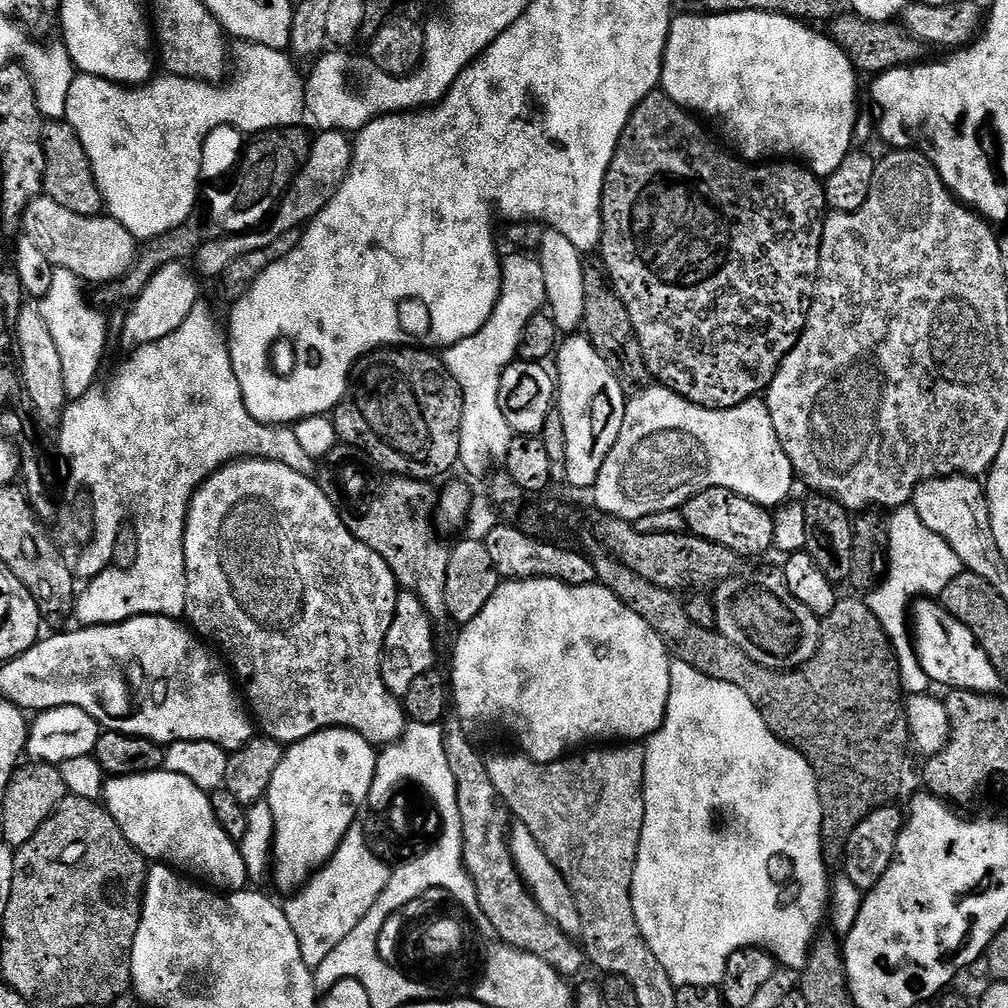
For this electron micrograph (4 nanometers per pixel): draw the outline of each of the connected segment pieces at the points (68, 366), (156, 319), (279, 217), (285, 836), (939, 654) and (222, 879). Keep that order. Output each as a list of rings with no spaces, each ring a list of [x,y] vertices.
[[[56,270],[53,274],[53,285],[39,301],[38,311],[49,334],[54,338],[54,346],[58,346],[64,380],[95,385],[100,363],[104,360],[104,351],[108,348],[108,324],[104,321],[104,316],[100,313],[103,311],[99,307],[93,306],[90,300],[88,305],[84,289],[86,288],[81,279],[72,272]]]
[[[184,262],[168,263],[157,271],[133,303],[134,310],[129,314],[122,330],[123,344],[134,350],[172,334],[197,303],[198,286],[193,277],[195,278],[193,269]]]
[[[321,131],[319,135],[317,140],[315,137],[311,141],[308,158],[300,167],[295,182],[288,187],[288,192],[280,201],[274,213],[274,219],[267,225],[269,228],[265,232],[262,232],[263,230],[251,230],[237,235],[224,234],[219,238],[206,241],[197,250],[194,257],[194,268],[200,276],[202,274],[204,276],[216,276],[216,278],[223,277],[224,271],[230,266],[230,262],[242,258],[242,254],[250,254],[250,250],[271,248],[275,240],[284,240],[287,237],[287,232],[294,231],[296,227],[299,229],[301,226],[307,225],[332,201],[336,192],[343,186],[344,180],[347,179],[349,170],[352,169],[354,144],[344,132]]]
[[[327,728],[321,732],[315,732],[310,738],[299,740],[294,745],[291,745],[285,751],[281,762],[278,763],[278,768],[274,772],[273,780],[269,784],[266,793],[266,800],[273,810],[273,818],[276,822],[275,827],[275,845],[274,845],[274,880],[276,876],[276,884],[284,892],[289,894],[295,893],[297,890],[304,887],[311,879],[312,875],[321,865],[327,863],[332,855],[339,850],[340,844],[344,840],[344,836],[351,828],[357,817],[361,815],[360,807],[363,804],[369,803],[368,795],[370,794],[370,786],[376,777],[376,757],[378,755],[377,749],[366,739],[361,732],[356,732],[352,728]]]
[[[932,598],[917,599],[912,606],[912,624],[913,620],[920,666],[932,681],[975,692],[996,694],[1003,689],[997,663],[981,645],[975,629],[966,626],[943,603]]]
[[[167,770],[137,776],[113,776],[104,781],[102,800],[123,836],[145,859],[166,863],[180,870],[187,868],[187,873],[200,874],[207,879],[204,879],[207,883],[226,892],[241,891],[249,885],[249,872],[237,841],[226,834],[217,820],[209,793],[194,786],[190,778]]]

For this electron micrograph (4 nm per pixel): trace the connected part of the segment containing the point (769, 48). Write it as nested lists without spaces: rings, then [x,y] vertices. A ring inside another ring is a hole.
[[[722,12],[696,15],[700,16],[677,15],[673,19],[672,29],[668,31],[668,46],[664,51],[664,73],[660,76],[664,95],[676,101],[685,110],[691,110],[701,117],[709,116],[710,119],[717,120],[728,135],[727,143],[749,162],[776,162],[781,158],[791,158],[793,161],[803,162],[817,177],[829,178],[834,175],[854,148],[852,135],[856,132],[856,75],[858,72],[851,56],[832,39],[831,35],[824,33],[823,36],[822,33],[815,32],[812,29],[815,27],[796,19],[795,16],[781,16],[778,12]]]

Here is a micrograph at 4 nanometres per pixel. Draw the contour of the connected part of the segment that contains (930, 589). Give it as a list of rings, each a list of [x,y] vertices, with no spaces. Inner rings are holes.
[[[905,506],[891,513],[892,521],[886,524],[886,552],[890,557],[890,567],[886,578],[878,587],[873,587],[864,601],[872,613],[887,628],[894,624],[907,623],[911,602],[919,596],[938,596],[948,588],[949,583],[964,570],[963,562],[952,545],[938,533],[920,522],[915,508]],[[892,564],[892,569],[891,568]]]

